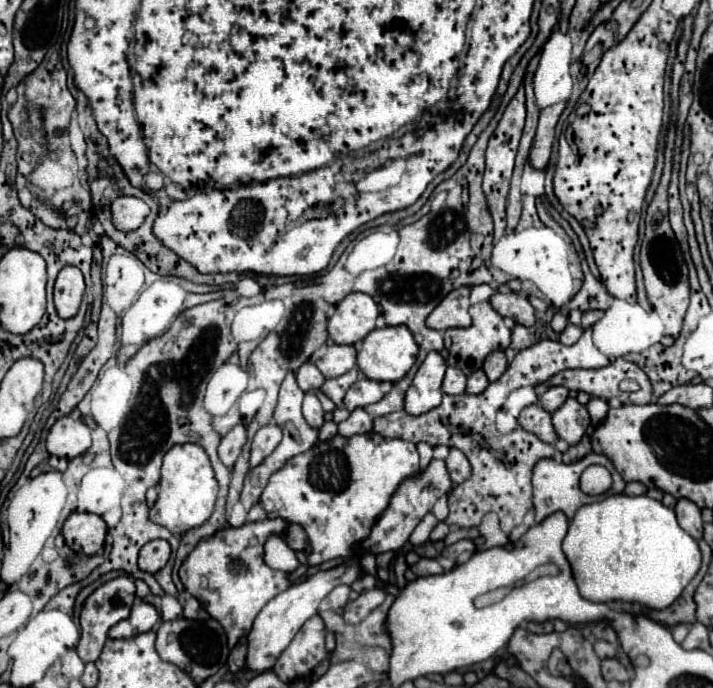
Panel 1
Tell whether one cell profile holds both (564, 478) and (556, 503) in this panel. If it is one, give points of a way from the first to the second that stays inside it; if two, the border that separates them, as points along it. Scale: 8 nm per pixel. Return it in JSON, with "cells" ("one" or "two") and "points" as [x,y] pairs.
{"cells":"one","points":[[564,491]]}

